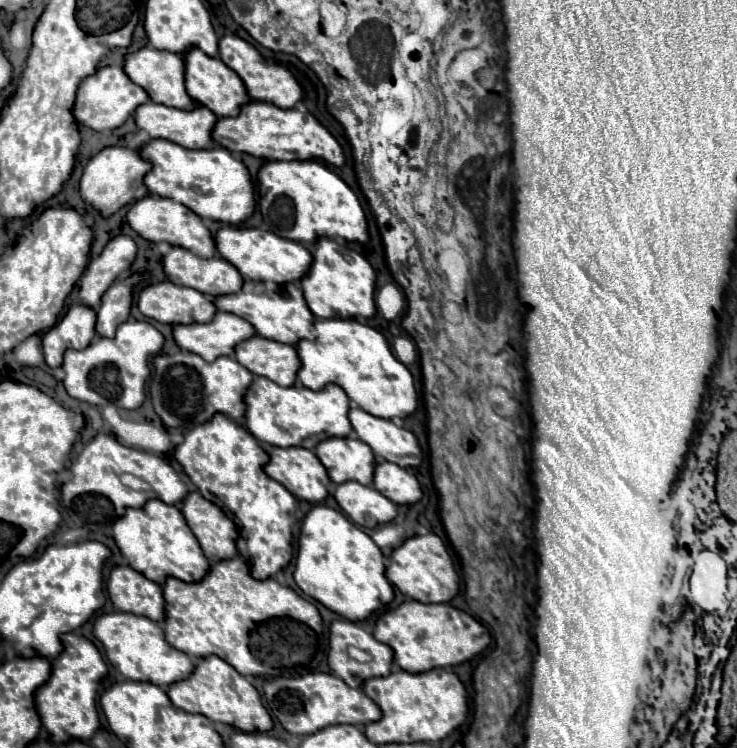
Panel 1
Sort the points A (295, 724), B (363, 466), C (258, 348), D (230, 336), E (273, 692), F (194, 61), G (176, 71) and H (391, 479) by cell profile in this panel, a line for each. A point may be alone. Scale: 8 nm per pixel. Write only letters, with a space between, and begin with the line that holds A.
A E
B
C
D
F
G
H

